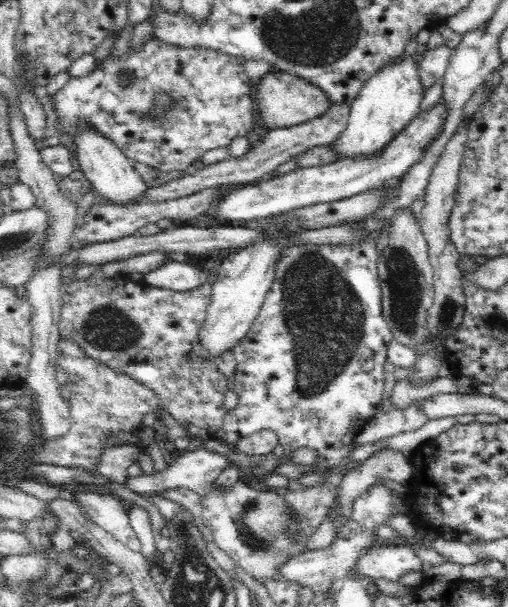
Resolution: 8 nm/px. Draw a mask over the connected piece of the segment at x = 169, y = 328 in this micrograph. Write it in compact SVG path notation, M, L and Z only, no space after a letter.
M93 274L81 280L66 277L61 283L60 338L72 339L86 356L151 388L159 398L160 410L168 412L180 426L186 429L184 424L188 422L201 428L203 435L213 435L228 412L223 403L228 384L215 361L198 357L198 353L203 354L198 338L211 301L212 286L206 281L198 288L176 292L150 287L144 280L133 282L124 275L102 279Z

